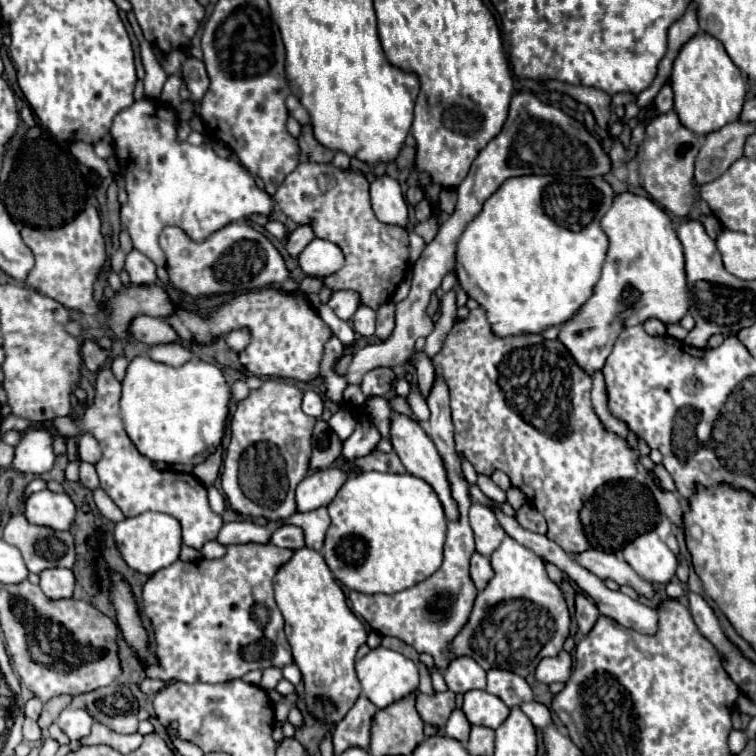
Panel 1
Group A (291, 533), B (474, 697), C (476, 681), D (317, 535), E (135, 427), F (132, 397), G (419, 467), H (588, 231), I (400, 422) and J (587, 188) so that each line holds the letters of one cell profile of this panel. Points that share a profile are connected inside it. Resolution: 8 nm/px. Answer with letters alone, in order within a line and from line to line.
A
B
C
D
E F
G I
H J

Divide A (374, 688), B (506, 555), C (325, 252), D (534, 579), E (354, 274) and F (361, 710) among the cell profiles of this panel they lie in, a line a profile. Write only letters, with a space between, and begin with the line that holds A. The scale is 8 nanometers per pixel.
A
B D
C
E
F

